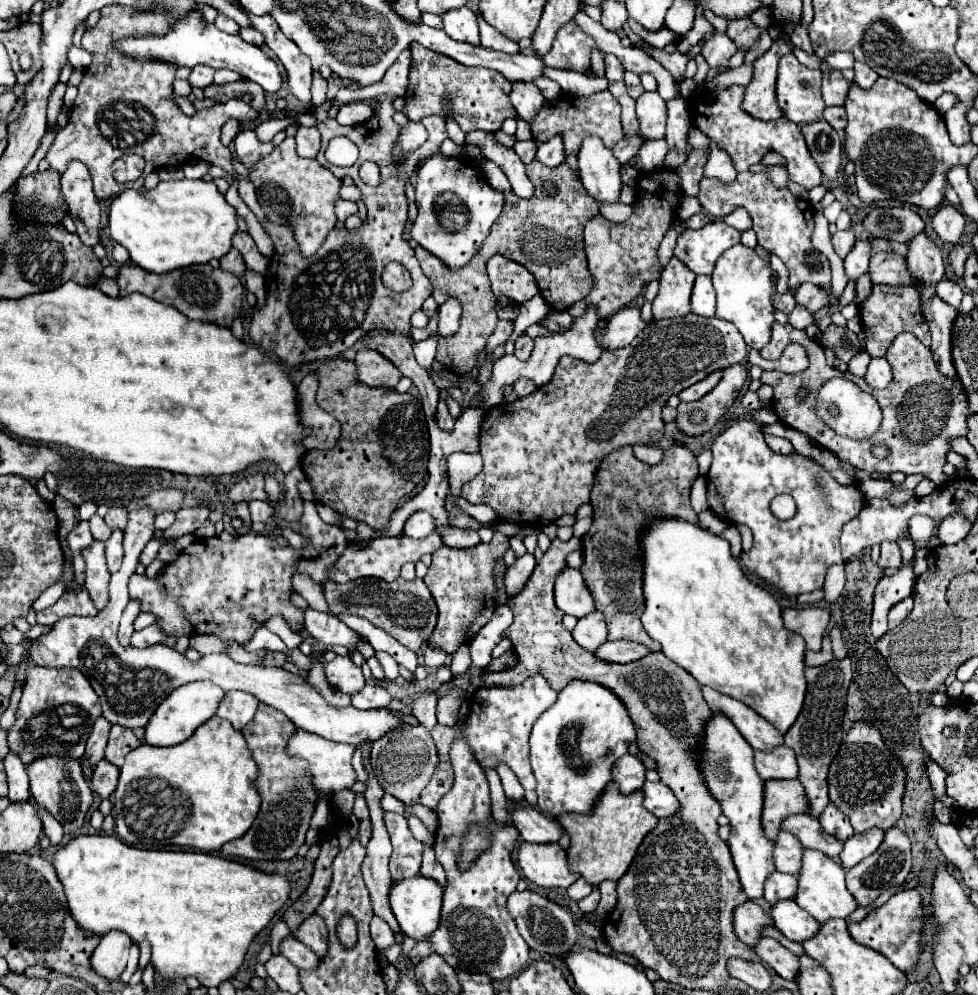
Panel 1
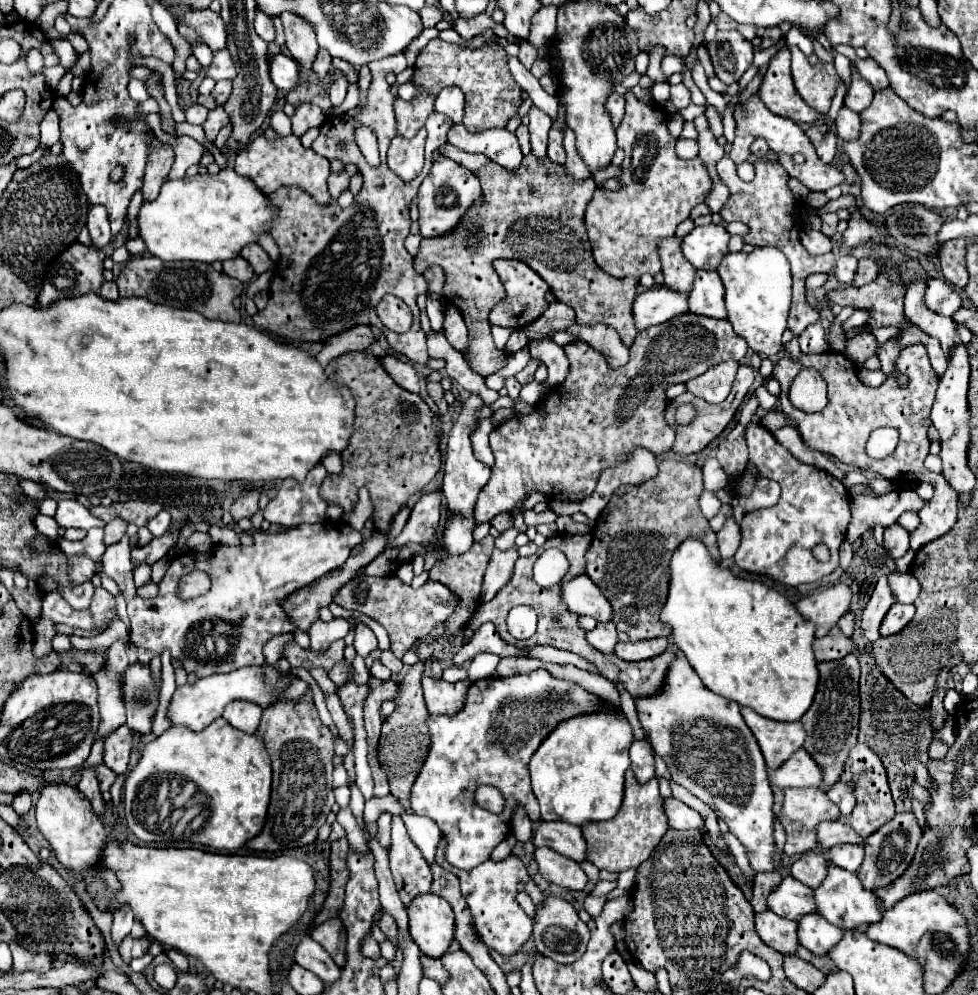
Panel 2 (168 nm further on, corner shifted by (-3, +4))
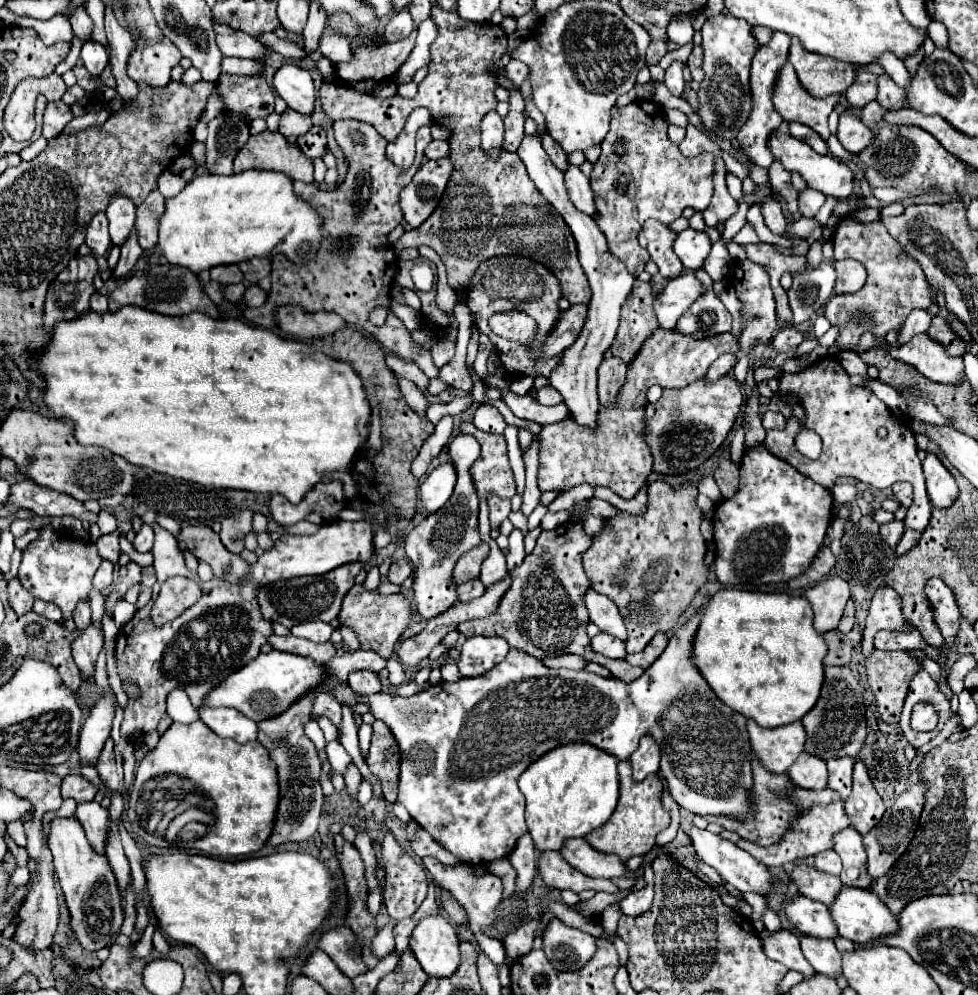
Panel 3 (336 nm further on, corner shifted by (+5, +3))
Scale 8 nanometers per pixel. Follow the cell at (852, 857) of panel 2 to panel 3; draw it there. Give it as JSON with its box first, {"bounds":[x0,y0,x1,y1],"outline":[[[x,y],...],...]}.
{"bounds":[814,851,842,875],"outline":[[[822,851],[822,853],[814,855],[814,867],[828,875],[840,875],[842,861],[838,859],[836,851]]]}

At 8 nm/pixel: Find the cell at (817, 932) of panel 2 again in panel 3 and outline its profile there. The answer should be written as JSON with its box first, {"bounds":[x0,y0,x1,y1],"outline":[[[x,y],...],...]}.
{"bounds":[800,935,842,979],"outline":[[[806,935],[800,939],[800,945],[804,951],[804,957],[810,961],[816,973],[832,979],[838,979],[842,975],[842,955],[834,943]]]}

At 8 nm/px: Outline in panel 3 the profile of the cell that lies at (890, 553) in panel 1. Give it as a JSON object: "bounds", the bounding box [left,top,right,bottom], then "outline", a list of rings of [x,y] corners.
{"bounds":[880,519,904,547],"outline":[[[894,519],[894,521],[886,523],[886,525],[880,525],[880,535],[882,535],[882,539],[884,539],[886,545],[896,547],[898,541],[902,539],[902,535],[904,535],[904,523]]]}

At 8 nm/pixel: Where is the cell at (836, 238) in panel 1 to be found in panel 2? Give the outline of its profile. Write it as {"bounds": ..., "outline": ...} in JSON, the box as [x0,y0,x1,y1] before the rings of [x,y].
{"bounds":[822,212,838,238],"outline":[[[834,212],[824,214],[822,216],[822,234],[832,238],[832,236],[836,236],[836,228],[838,228],[838,216]]]}

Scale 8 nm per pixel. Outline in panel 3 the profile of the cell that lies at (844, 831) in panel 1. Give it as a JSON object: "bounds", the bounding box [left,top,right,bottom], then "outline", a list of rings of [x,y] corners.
{"bounds":[828,757,854,801],"outline":[[[840,757],[840,759],[830,759],[828,761],[828,787],[838,791],[842,795],[842,801],[850,795],[850,787],[852,787],[852,767],[854,767],[852,757]]]}

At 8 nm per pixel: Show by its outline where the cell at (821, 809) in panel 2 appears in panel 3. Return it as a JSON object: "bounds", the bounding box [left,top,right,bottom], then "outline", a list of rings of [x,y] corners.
{"bounds":[752,801,850,867],"outline":[[[842,801],[838,803],[830,803],[828,807],[812,807],[810,811],[806,811],[806,815],[800,815],[796,819],[796,823],[790,827],[790,831],[782,837],[782,841],[778,841],[774,847],[768,849],[768,853],[752,853],[758,861],[762,863],[768,863],[768,867],[780,867],[788,861],[796,861],[796,859],[802,859],[802,857],[812,857],[820,851],[828,851],[834,847],[832,843],[832,837],[834,833],[842,831],[850,827],[850,819],[844,811],[844,805]]]}

